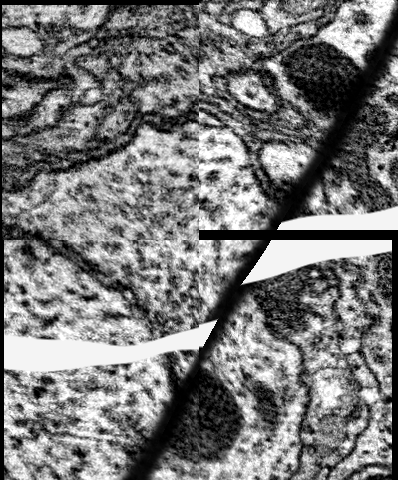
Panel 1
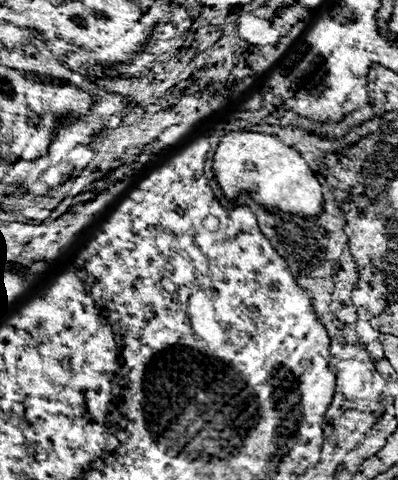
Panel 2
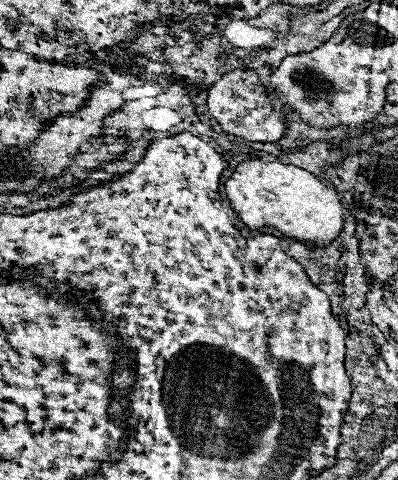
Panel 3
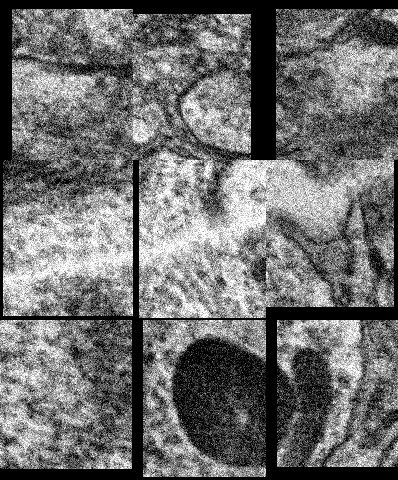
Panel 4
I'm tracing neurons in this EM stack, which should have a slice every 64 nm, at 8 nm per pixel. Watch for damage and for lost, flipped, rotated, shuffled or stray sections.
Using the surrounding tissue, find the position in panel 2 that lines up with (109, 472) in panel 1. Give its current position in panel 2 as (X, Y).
(60, 443)

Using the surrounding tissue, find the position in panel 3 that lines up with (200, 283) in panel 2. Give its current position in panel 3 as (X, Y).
(217, 289)

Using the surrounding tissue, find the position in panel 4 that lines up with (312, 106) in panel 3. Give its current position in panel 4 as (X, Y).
(314, 107)

